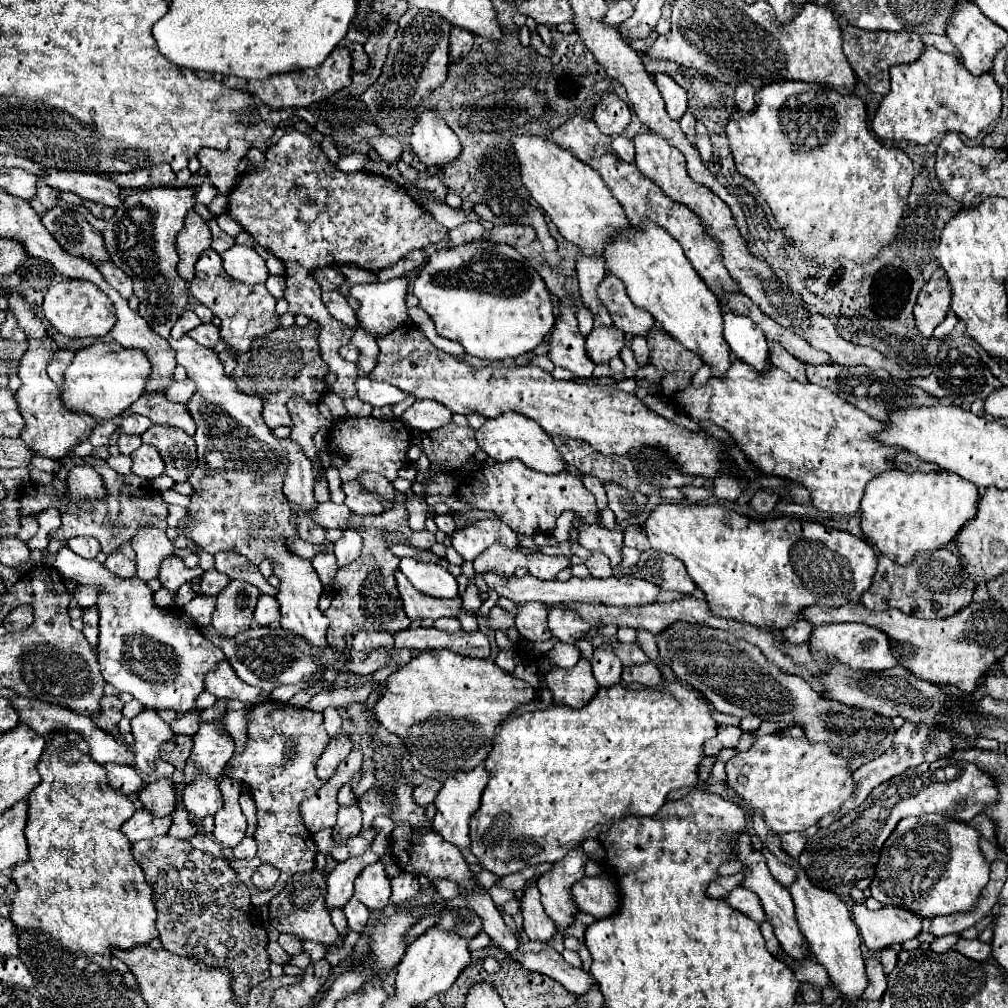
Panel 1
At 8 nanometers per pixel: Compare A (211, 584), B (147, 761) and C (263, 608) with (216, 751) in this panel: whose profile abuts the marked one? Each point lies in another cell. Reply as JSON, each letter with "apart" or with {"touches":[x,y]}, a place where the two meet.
{"A":"apart","B":"apart","C":"apart"}

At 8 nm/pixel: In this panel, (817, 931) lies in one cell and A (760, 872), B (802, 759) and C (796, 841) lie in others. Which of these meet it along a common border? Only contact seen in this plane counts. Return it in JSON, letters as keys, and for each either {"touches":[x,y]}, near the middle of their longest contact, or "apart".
{"A":{"touches":[797,922]},"B":{"touches":[752,808]},"C":{"touches":[784,851]}}

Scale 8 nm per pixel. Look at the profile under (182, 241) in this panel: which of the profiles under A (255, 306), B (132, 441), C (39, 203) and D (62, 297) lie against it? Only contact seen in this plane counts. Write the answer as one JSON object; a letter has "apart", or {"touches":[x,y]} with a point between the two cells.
{"A":{"touches":[195,263]},"B":"apart","C":"apart","D":"apart"}

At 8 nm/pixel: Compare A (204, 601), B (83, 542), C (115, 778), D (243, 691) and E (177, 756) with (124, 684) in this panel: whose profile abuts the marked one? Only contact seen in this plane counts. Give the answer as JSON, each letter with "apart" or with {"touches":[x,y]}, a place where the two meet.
{"A":{"touches":[190,617]},"B":{"touches":[79,555]},"C":"apart","D":{"touches":[209,670]},"E":"apart"}

